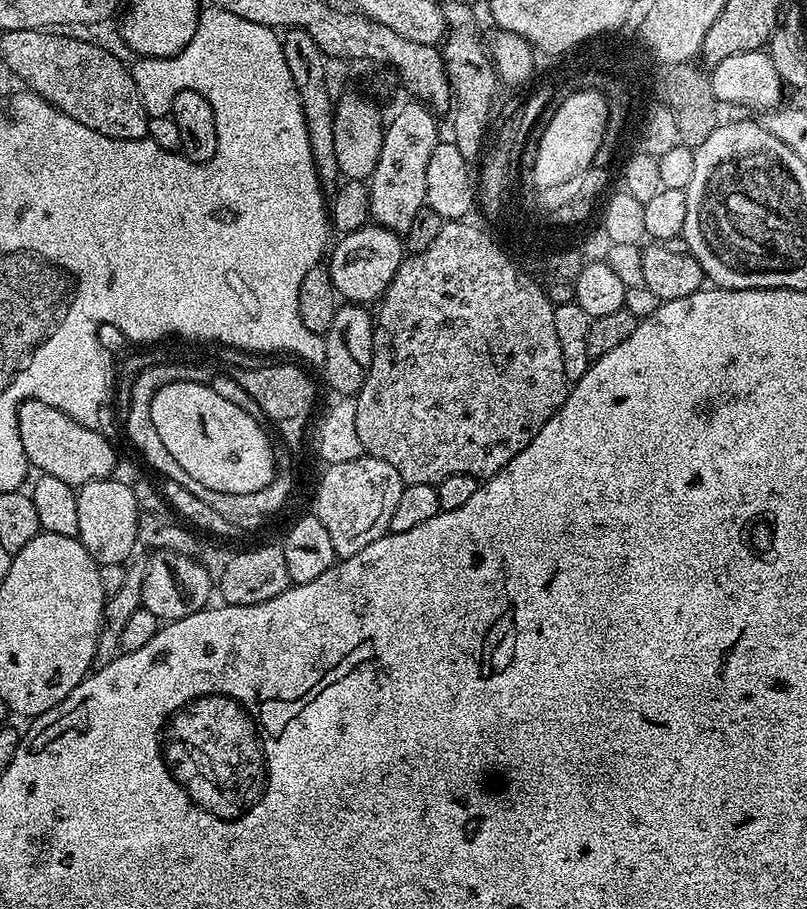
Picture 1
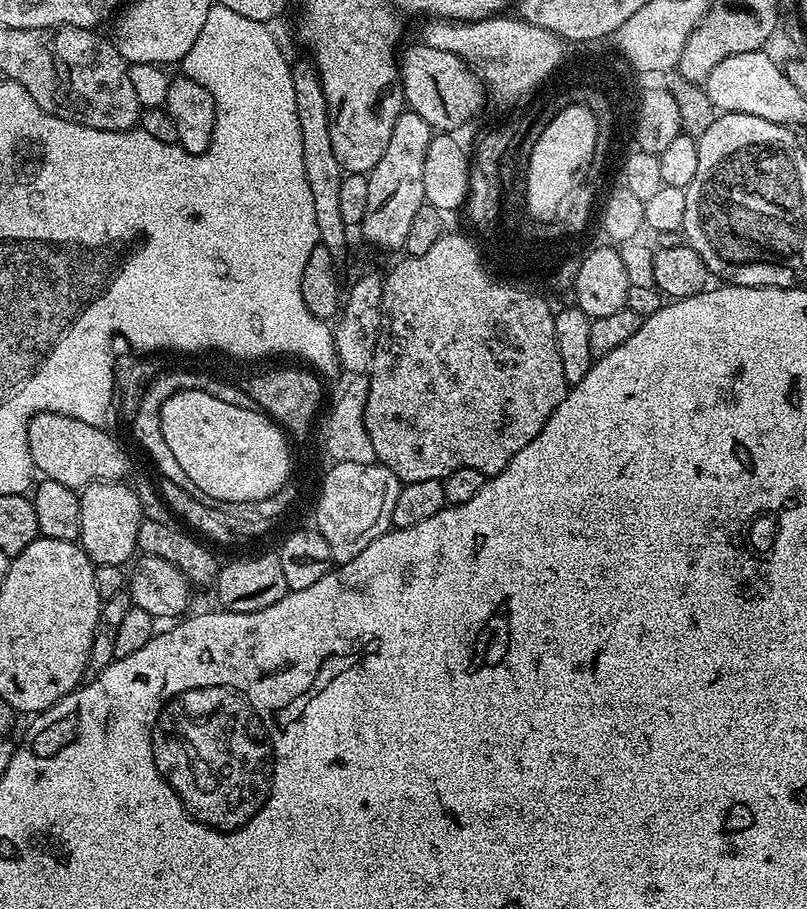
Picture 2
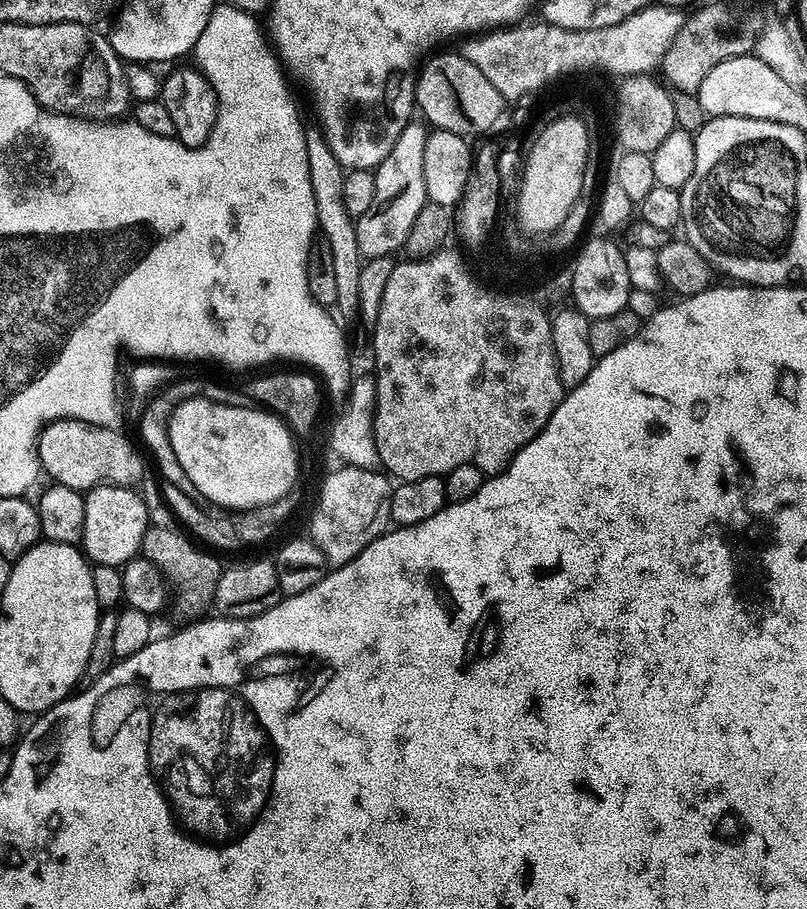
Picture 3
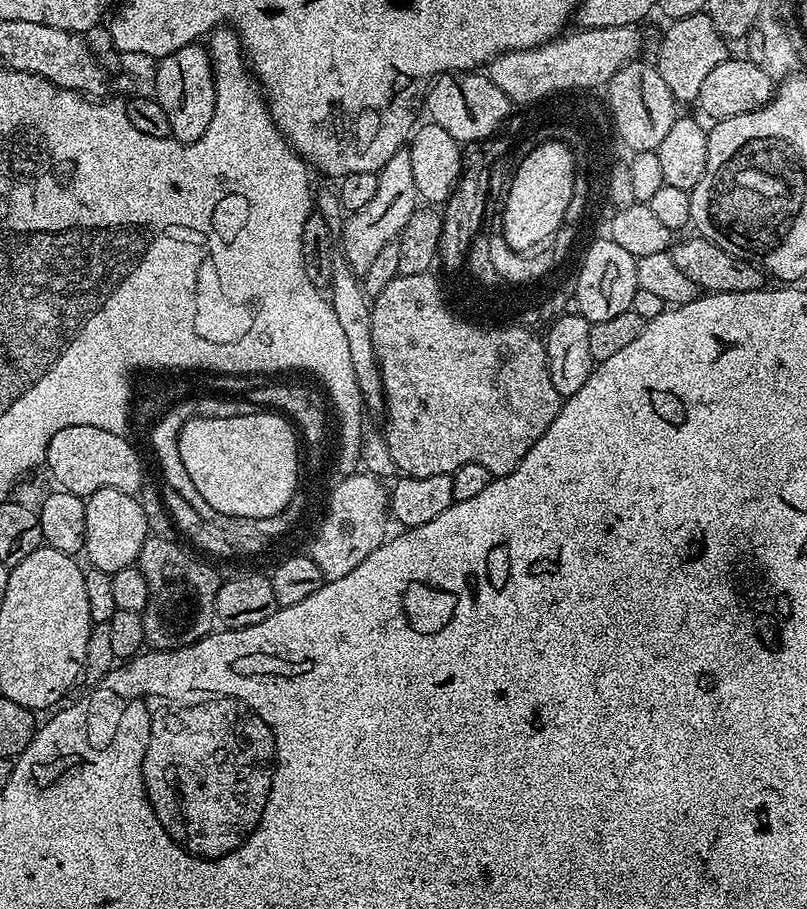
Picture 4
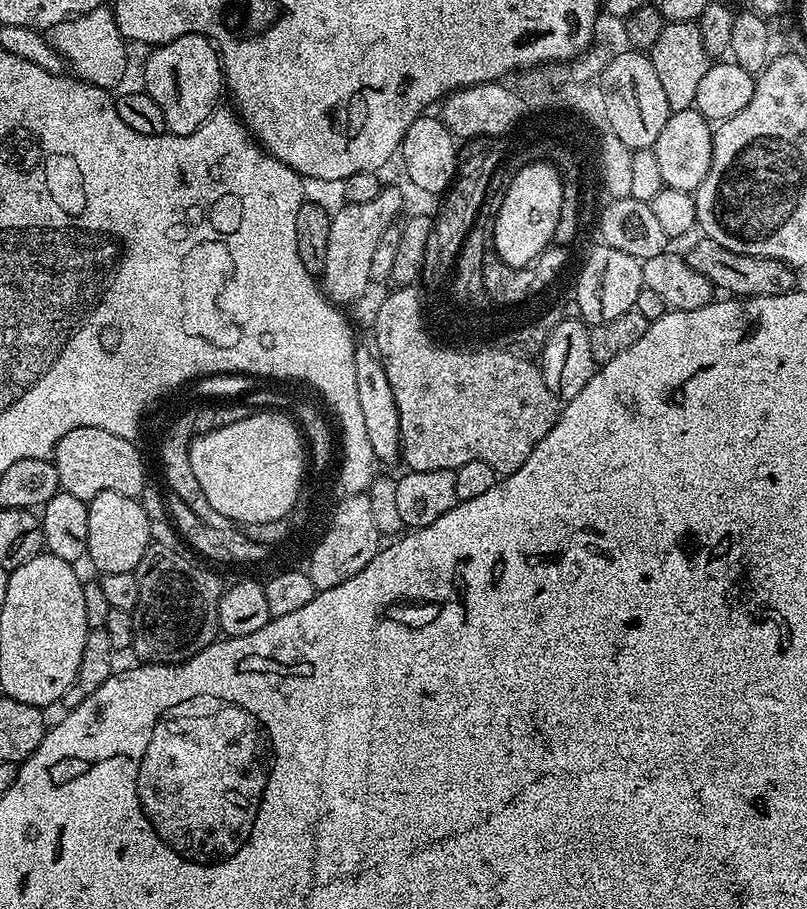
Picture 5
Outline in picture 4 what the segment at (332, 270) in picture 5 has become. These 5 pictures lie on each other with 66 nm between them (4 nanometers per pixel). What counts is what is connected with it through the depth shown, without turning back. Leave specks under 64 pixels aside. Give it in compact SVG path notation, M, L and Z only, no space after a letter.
M403 163L395 164L379 173L374 198L370 198L370 202L366 202L362 210L351 213L343 221L345 252L343 255L357 273L364 273L370 262L374 262L376 255L399 237L402 226L410 222L410 214L418 206L414 176Z

